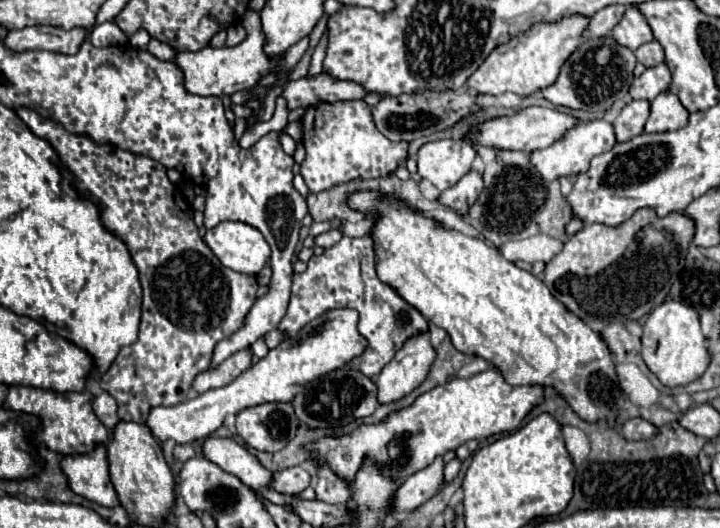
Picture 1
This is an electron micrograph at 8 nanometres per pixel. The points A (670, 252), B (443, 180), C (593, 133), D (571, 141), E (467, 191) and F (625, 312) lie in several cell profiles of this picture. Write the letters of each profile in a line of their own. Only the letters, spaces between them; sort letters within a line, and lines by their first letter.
A F
B
C D
E

